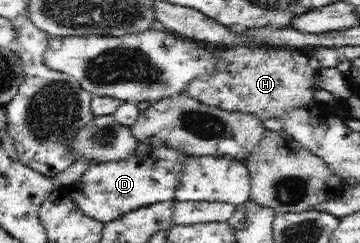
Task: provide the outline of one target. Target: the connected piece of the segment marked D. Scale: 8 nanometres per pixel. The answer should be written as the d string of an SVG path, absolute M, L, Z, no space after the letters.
M149 140L139 142L138 149L139 153L127 163L90 166L73 185L65 188L65 196L73 200L75 210L104 227L138 209L164 201L171 202L177 187L177 157L185 155L169 148L154 147Z

